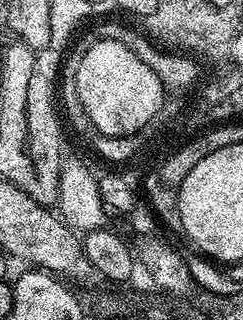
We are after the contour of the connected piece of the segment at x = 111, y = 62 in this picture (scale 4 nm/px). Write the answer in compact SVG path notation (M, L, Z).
M102 40L94 44L89 50L83 51L79 55L80 63L74 66L76 80L78 84L79 99L82 100L82 108L93 121L93 128L100 134L112 137L126 136L126 130L137 131L140 122L147 124L148 121L155 119L161 113L162 107L166 102L166 91L158 76L126 44L118 44L118 40Z

